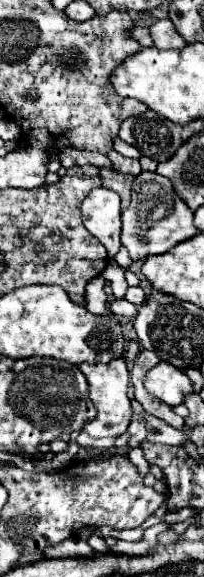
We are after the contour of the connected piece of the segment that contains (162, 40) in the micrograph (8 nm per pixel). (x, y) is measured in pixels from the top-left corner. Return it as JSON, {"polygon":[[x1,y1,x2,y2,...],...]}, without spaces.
{"polygon":[[167,18,151,24,149,34,151,34,153,44,157,48,183,48,183,46,187,46,187,42,177,34,175,26]]}

